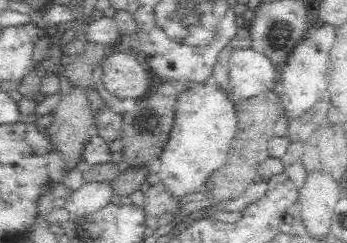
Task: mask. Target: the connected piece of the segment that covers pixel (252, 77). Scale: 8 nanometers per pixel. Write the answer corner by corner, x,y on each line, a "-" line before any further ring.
235,48
229,59
227,94
237,100
257,96
275,86
277,70
271,59
261,51
249,48

